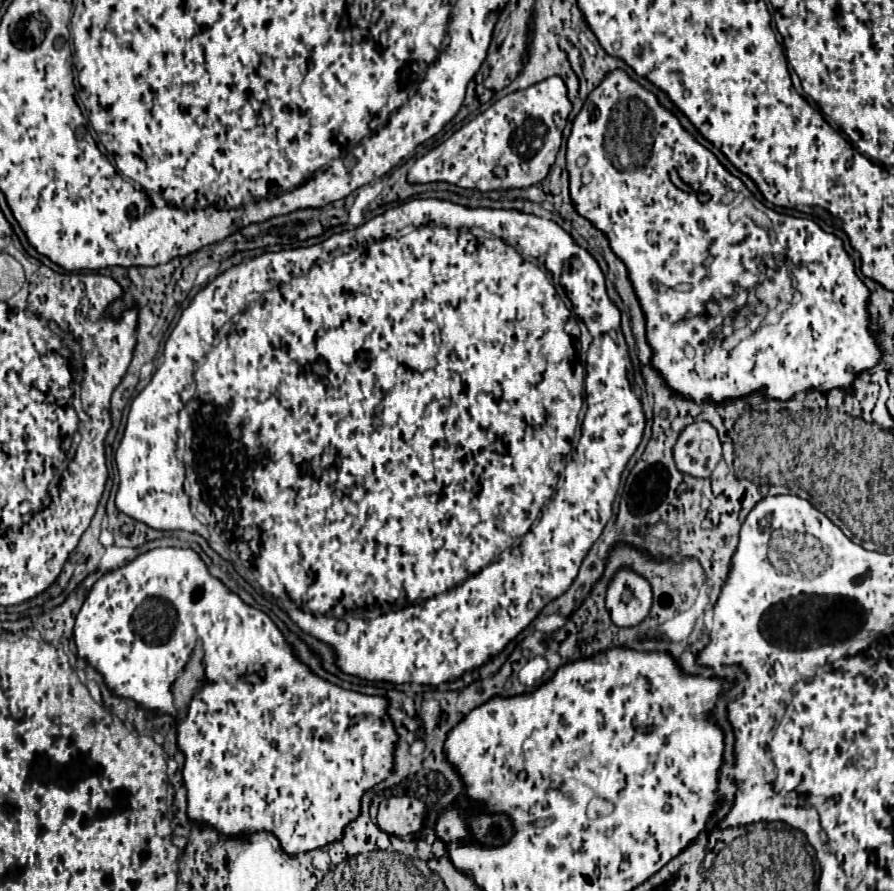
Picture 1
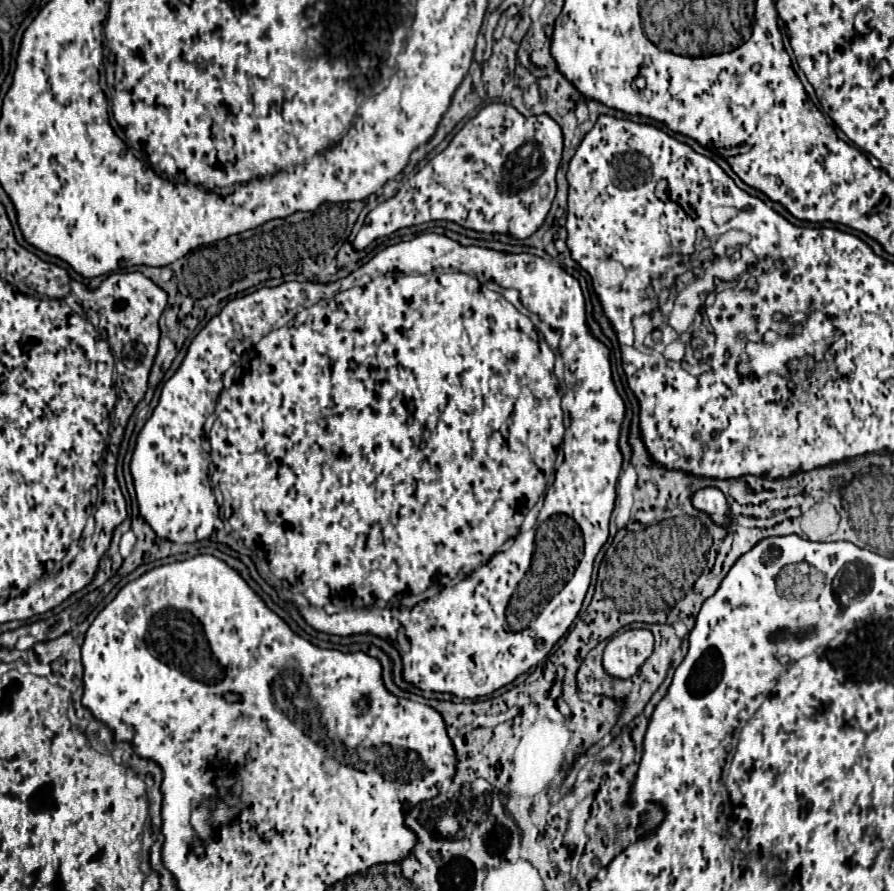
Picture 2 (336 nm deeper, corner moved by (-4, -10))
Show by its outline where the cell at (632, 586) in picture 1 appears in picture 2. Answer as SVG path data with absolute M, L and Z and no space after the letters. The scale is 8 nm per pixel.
M643 628L611 638L603 652L603 666L611 676L629 678L653 652L653 634Z

